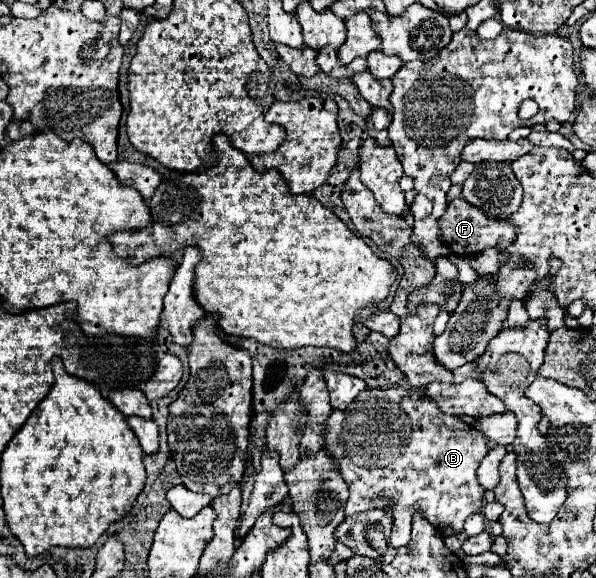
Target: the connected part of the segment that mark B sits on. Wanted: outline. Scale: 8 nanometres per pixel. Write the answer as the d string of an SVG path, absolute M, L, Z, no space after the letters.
M402 386L386 390L366 388L344 412L332 410L326 422L326 430L328 432L324 436L324 448L340 464L340 472L350 488L346 516L360 514L370 508L390 506L394 510L390 546L402 548L404 544L410 542L410 524L416 512L422 512L422 516L436 528L452 526L456 534L462 532L464 520L470 514L480 512L484 488L476 478L476 470L482 458L488 454L486 446L488 438L480 430L460 422L458 416L448 416L440 412L438 404L426 396L424 388L422 390L406 390Z

